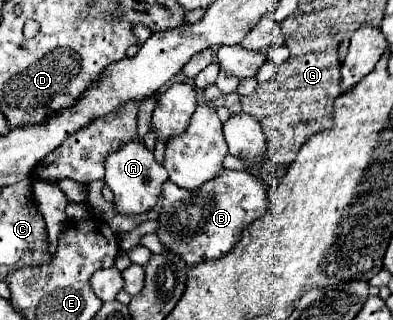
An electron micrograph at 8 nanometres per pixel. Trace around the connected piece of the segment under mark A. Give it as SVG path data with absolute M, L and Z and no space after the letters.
M134 139L128 145L124 145L118 153L108 155L104 181L114 193L114 209L116 209L116 213L126 215L126 217L136 217L136 215L148 213L156 205L162 187L168 181L168 173L154 159L154 155L146 149L146 145L142 145L138 139Z

